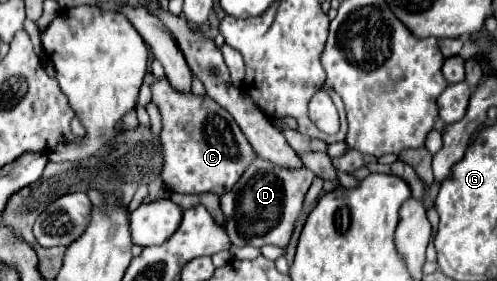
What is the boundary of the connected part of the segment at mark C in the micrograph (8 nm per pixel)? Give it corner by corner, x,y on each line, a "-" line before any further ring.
166,79
152,83
152,103
158,107
162,117
162,181
170,191
176,193
216,193
236,185
244,169
256,159
256,151
244,139
244,133
232,121
230,113
224,111
210,97
196,97
192,93
178,93

